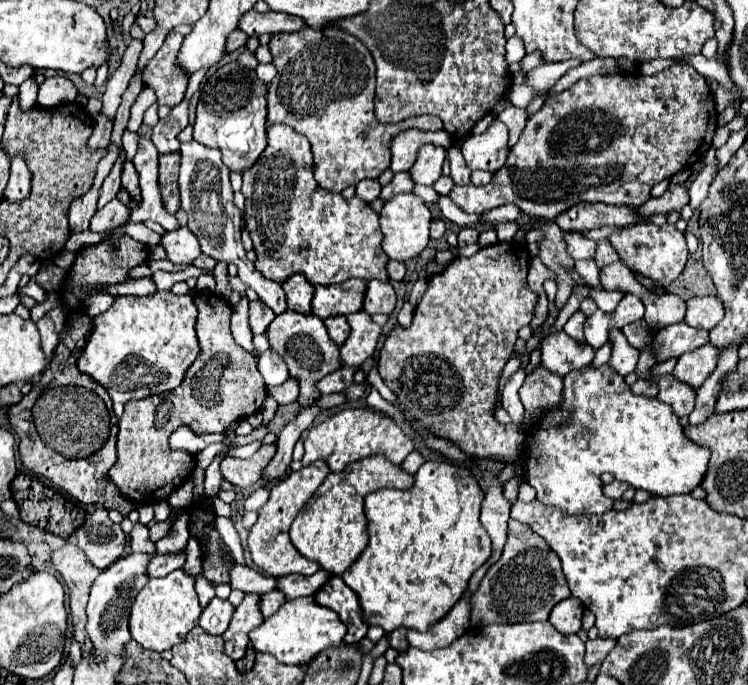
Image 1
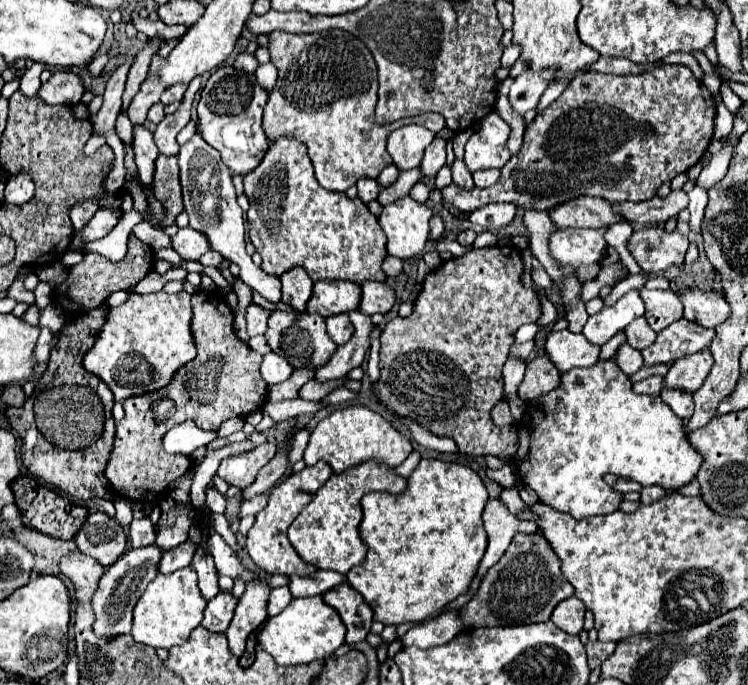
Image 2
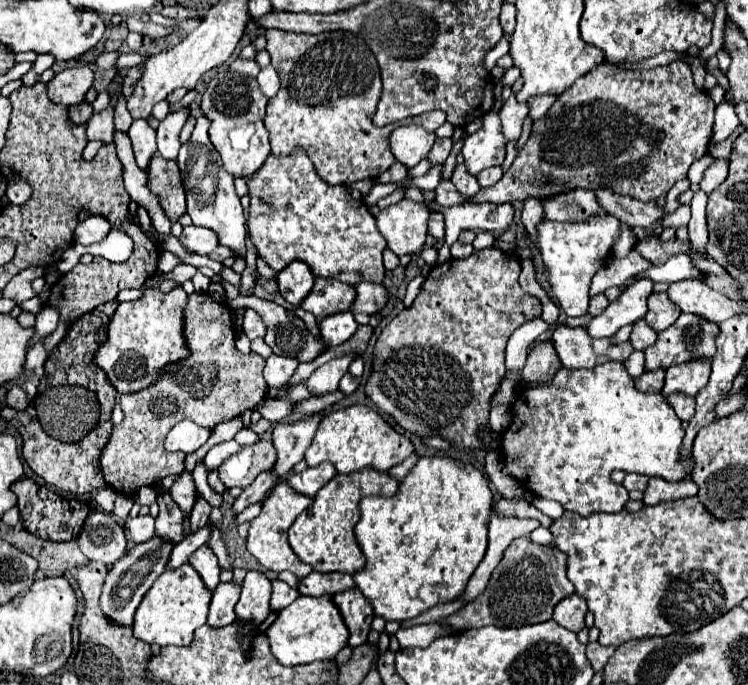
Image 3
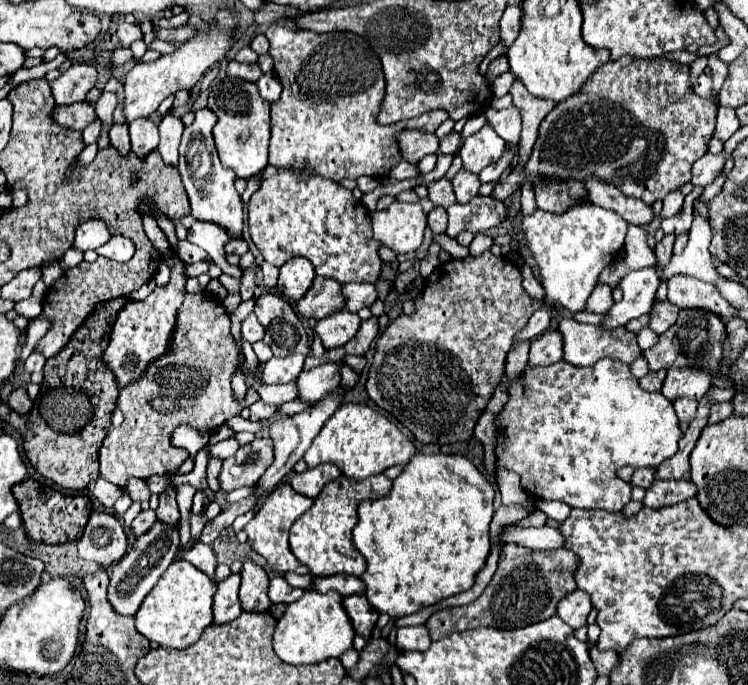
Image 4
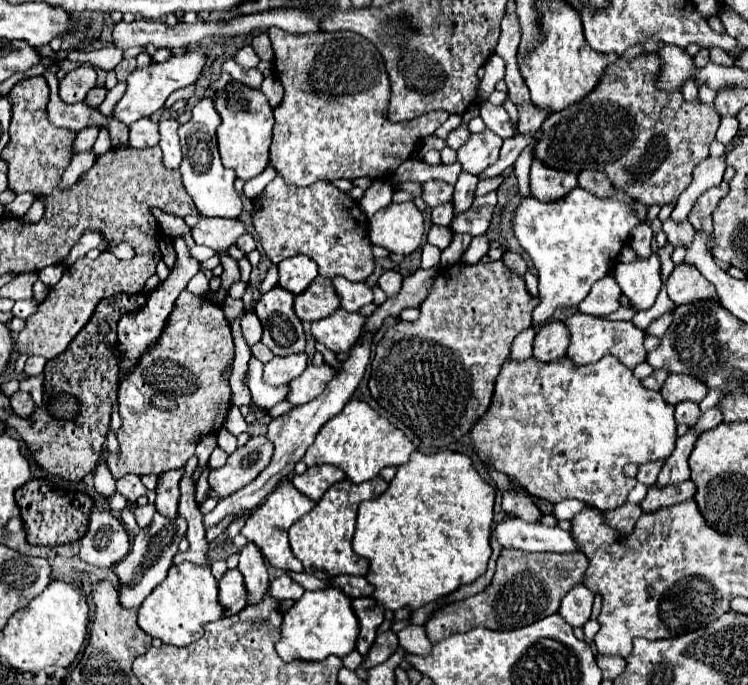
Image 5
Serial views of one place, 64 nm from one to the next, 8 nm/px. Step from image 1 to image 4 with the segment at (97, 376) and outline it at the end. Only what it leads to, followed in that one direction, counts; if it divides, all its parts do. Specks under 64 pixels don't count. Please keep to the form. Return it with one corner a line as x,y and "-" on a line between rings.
178,260
172,266
172,276
166,286
158,286
146,300
128,302
124,306
124,310
120,310
120,314
114,322
110,344
104,350
104,362
106,362
106,366
110,366
114,370
120,386
134,382
144,372
144,368
148,366
148,362
152,358
166,354
170,334
172,334
172,328
176,322
176,310
182,306
182,298
186,292
184,290
186,280
188,280
186,266
188,264
184,260

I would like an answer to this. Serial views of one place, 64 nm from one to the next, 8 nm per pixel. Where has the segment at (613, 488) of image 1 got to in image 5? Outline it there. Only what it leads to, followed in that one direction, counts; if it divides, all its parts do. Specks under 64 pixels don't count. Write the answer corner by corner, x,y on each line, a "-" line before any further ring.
656,460
656,462
642,464
642,466
638,468
638,474
636,474
638,482
642,482
642,484
646,484
646,486
654,486
654,484
656,484
656,478
658,478
662,466
664,466
664,462
666,462
666,460

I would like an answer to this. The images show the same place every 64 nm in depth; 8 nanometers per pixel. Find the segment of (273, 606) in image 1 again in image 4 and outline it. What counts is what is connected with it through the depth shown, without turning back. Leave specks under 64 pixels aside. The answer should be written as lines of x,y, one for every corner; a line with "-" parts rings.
276,576
270,580
270,600
272,604
278,604
278,602
284,602
284,604
290,604
290,602
296,602
304,590
300,588
292,588
284,576

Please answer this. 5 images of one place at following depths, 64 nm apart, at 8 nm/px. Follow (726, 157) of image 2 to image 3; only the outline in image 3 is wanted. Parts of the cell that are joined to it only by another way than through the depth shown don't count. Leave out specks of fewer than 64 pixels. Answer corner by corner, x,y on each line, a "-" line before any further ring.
716,160
714,166
710,166
704,174
704,180
700,182
700,188
706,192
706,194
712,194
724,180
726,180
726,174
728,174
728,162
724,160

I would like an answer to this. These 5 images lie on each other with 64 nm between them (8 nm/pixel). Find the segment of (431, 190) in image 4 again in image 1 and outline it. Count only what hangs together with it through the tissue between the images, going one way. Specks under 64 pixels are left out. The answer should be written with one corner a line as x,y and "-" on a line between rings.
674,64
652,76
608,74
582,78
528,118
518,144
508,154
508,162
496,172
488,186
454,186
448,198
464,212
482,214
484,210
512,202
528,216
544,216
550,220
576,202
604,202
636,208
650,198
650,190
658,182
694,166
696,160
704,156
716,132
716,118
714,96
706,78
688,64

